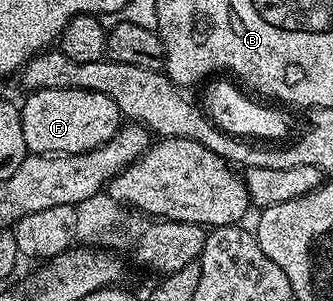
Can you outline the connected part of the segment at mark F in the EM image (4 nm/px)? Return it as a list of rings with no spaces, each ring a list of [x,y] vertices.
[[[34,90],[27,97],[20,106],[22,136],[26,136],[29,151],[34,154],[85,154],[88,150],[107,144],[122,125],[120,109],[114,104],[114,100],[110,100],[110,96],[102,96],[102,92]]]

